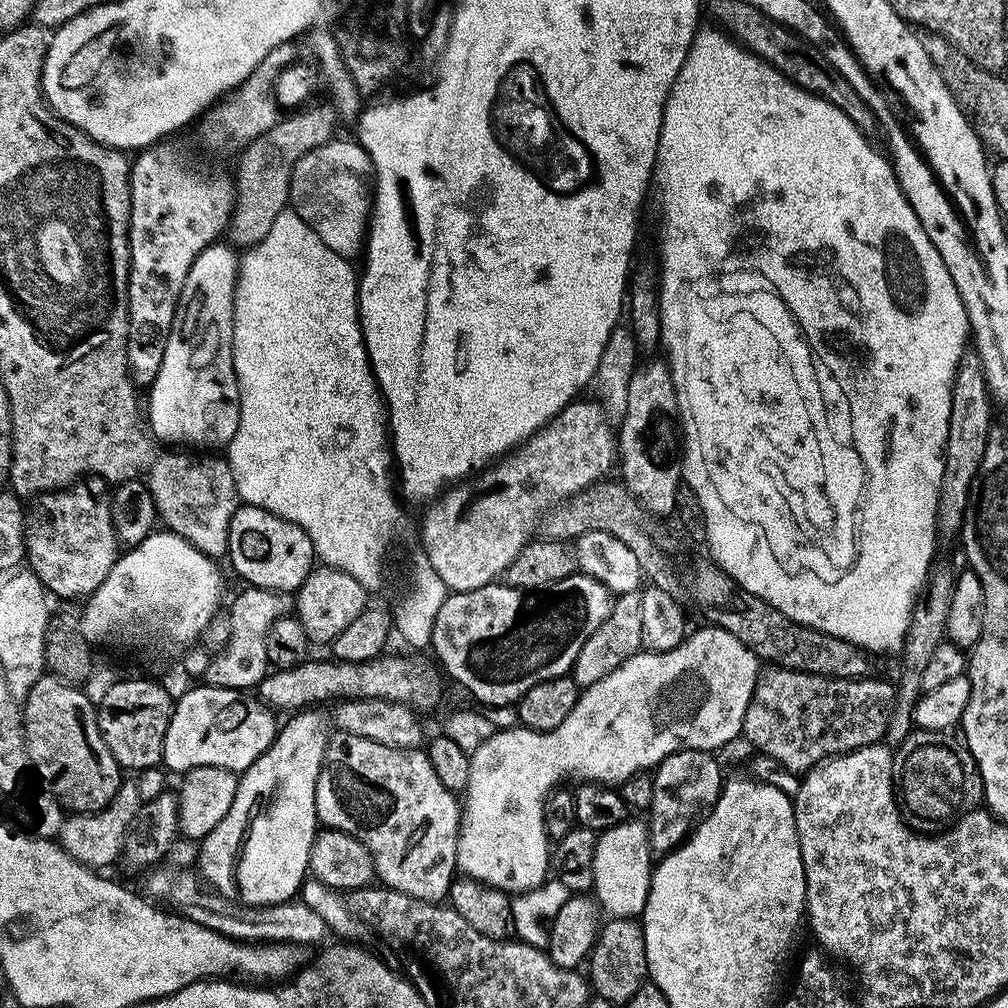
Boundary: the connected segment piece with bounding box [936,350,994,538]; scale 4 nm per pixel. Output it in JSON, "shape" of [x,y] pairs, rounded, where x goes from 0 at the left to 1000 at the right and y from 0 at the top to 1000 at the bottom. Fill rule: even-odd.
{"shape":[[[966,347],[957,348],[956,354],[952,356],[952,362],[948,365],[948,375],[944,384],[944,410],[937,443],[937,477],[933,483],[929,503],[929,523],[934,533],[948,534],[952,531],[964,479],[968,477],[970,462],[974,462],[974,450],[978,450],[980,433],[986,424],[984,405],[986,406],[986,398],[976,374],[974,355]]]}

